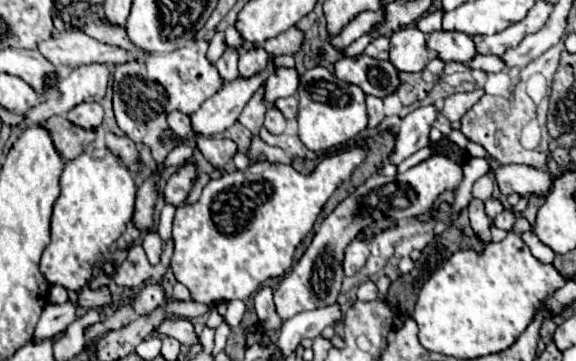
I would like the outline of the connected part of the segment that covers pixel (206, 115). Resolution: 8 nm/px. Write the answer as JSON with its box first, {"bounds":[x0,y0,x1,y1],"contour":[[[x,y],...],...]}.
{"bounds":[190,64,274,136],"contour":[[[268,64],[268,68],[264,68],[260,74],[244,80],[238,78],[230,84],[226,84],[224,88],[220,88],[214,96],[210,96],[194,114],[190,114],[190,126],[194,130],[194,134],[202,134],[202,136],[214,136],[214,134],[222,134],[226,128],[230,128],[242,108],[246,106],[246,102],[250,100],[250,96],[260,88],[262,82],[266,82],[268,74],[274,70],[272,64]]]}

